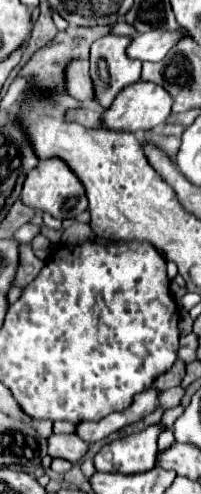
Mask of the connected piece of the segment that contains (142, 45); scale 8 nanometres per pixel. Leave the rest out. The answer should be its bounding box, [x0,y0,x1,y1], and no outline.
[126,29,184,63]

